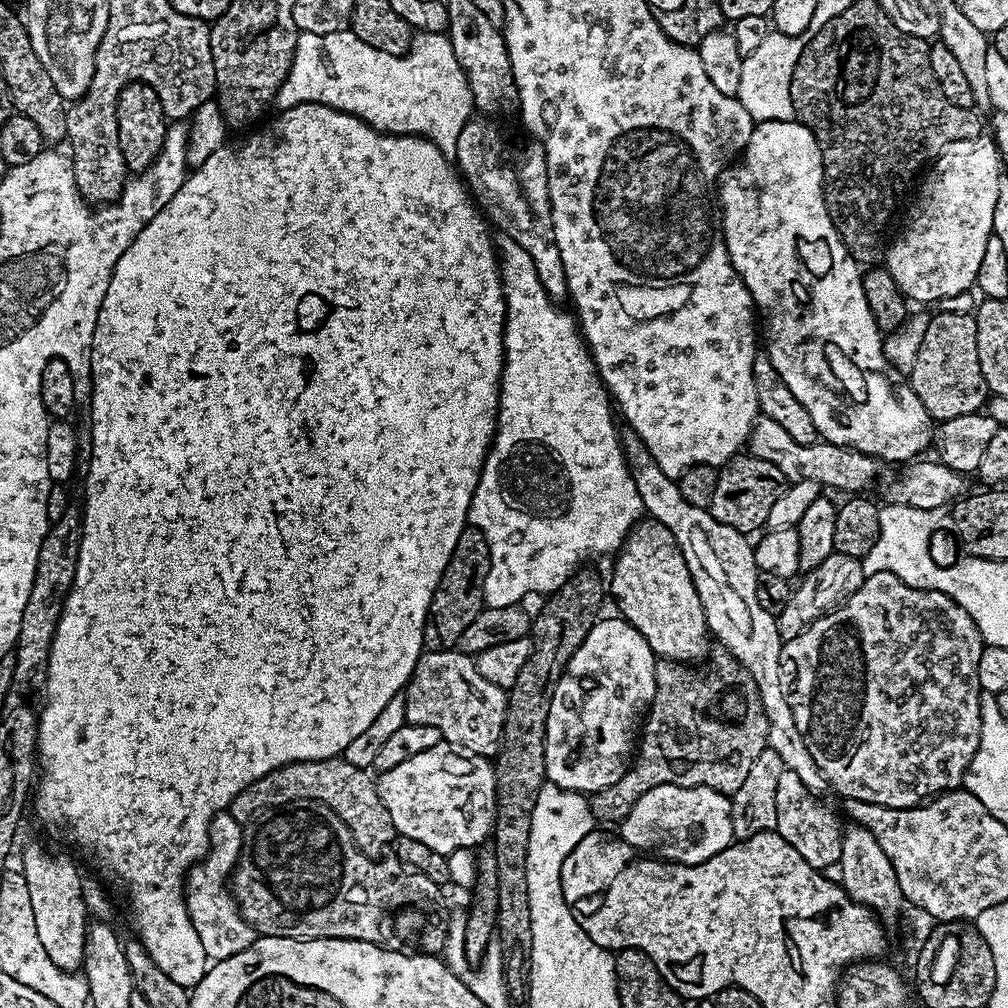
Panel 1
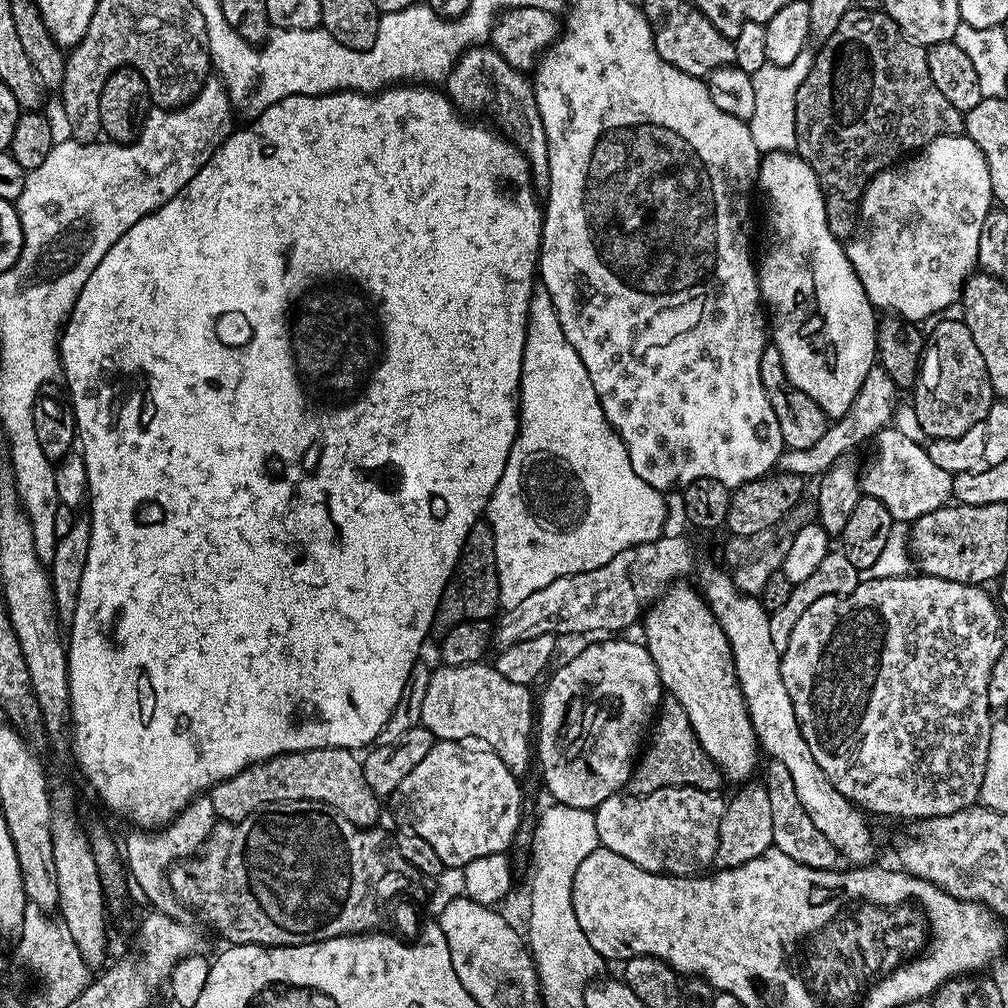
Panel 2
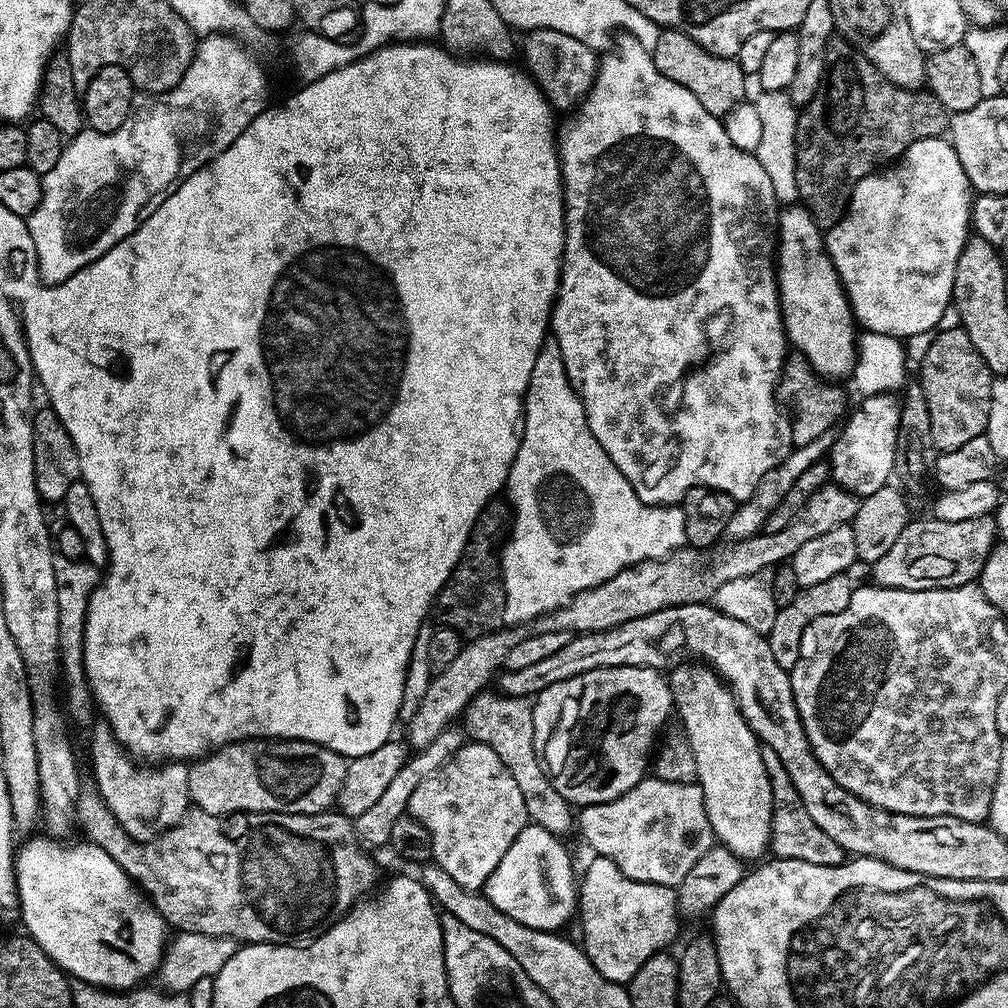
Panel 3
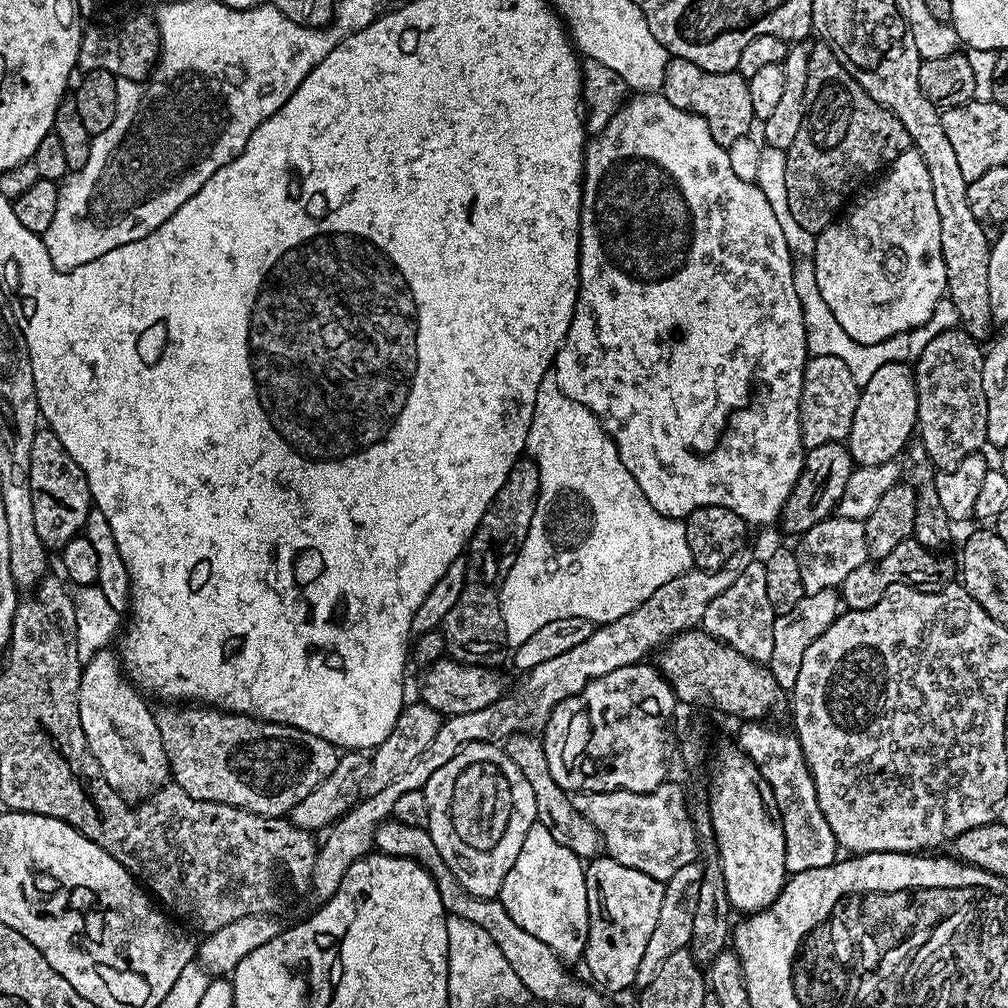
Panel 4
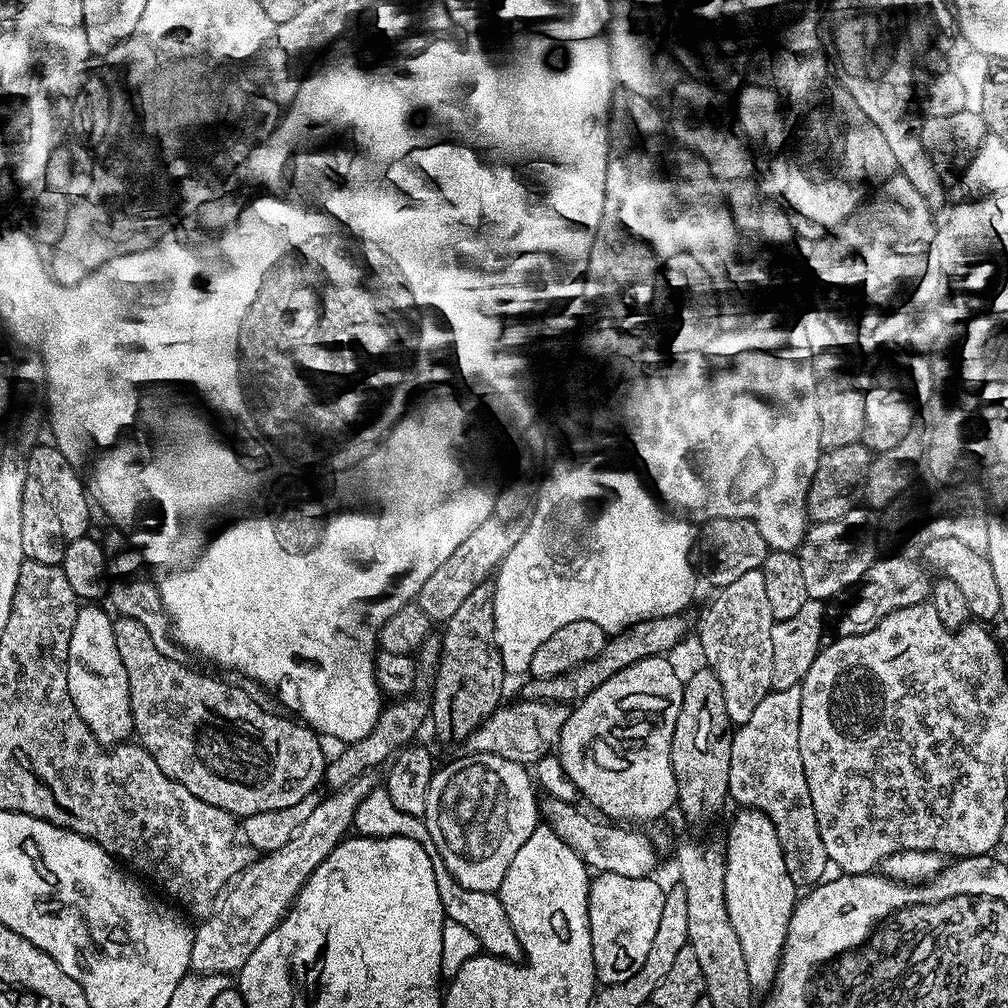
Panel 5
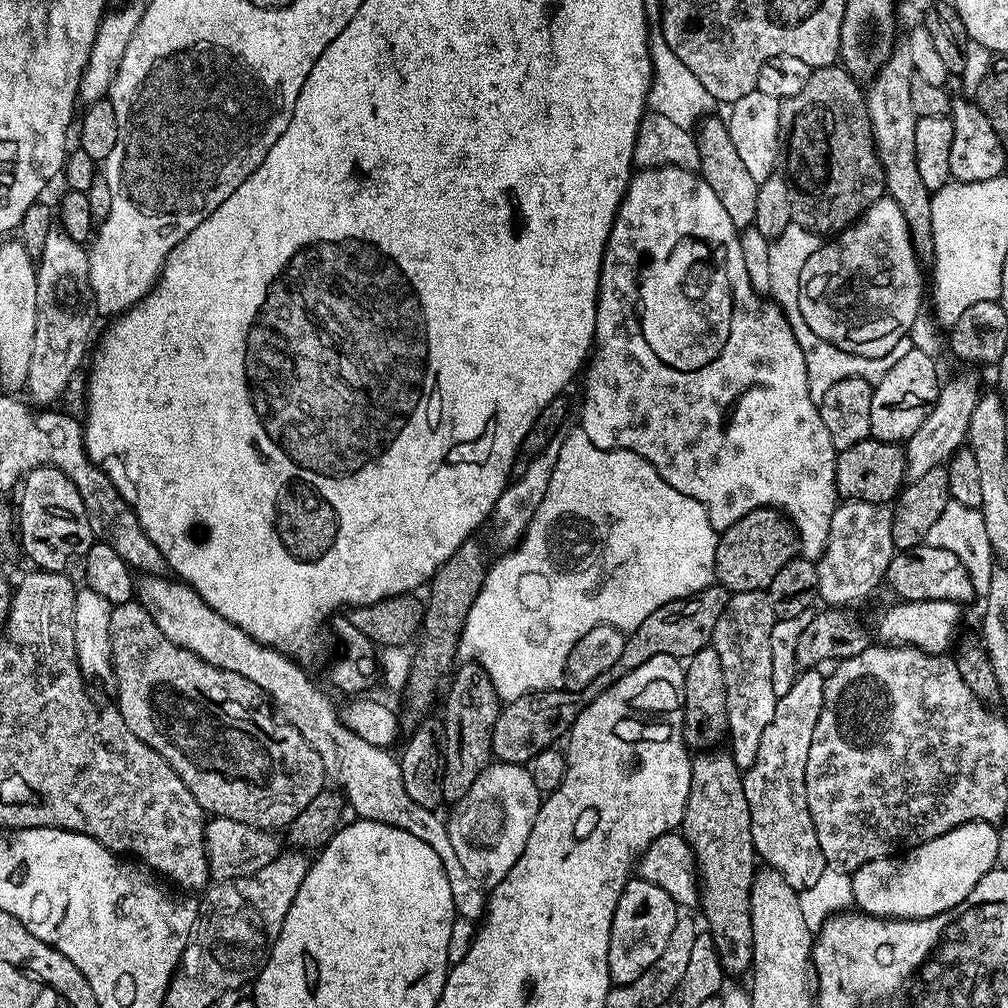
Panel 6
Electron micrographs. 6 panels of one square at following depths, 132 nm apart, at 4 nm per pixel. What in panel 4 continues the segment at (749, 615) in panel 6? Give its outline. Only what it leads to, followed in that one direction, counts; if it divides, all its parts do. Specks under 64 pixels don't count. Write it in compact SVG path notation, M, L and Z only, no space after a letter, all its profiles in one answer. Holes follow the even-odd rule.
M753 558L738 578L706 607L702 628L714 639L738 650L738 654L757 662L767 662L774 654L776 617L766 594L766 570L759 559Z

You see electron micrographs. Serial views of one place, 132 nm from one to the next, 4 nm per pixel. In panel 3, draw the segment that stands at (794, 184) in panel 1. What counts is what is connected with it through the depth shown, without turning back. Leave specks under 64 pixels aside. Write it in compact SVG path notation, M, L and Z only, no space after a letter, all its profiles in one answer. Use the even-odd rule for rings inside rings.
M788 206L784 209L778 216L778 247L774 253L784 335L787 336L789 345L808 359L810 366L819 376L823 376L829 382L840 382L855 366L858 325L853 317L852 308L848 305L848 295L840 285L832 260L824 248L824 232L816 225L815 218L807 208Z

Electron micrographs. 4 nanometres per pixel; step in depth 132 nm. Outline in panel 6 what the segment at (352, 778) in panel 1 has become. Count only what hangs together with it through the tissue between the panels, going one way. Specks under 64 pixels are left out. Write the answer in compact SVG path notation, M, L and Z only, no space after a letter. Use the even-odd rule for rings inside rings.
M138 602L113 607L110 638L116 680L115 707L120 709L132 733L154 749L176 771L178 778L182 778L205 813L234 818L234 822L246 822L255 828L284 830L298 814L302 814L302 810L306 810L306 806L310 806L319 792L325 791L324 763L310 742L306 742L294 726L277 719L263 699L248 696L249 685L238 682L233 672L218 670L218 666L202 662L198 654L174 646L174 642L154 626L154 618L150 618Z

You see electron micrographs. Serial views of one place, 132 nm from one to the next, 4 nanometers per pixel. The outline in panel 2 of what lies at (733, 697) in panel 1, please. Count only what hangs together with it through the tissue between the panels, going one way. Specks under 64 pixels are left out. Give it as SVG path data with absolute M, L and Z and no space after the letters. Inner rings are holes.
M665 695L654 717L654 727L647 737L646 747L635 761L632 777L628 779L626 785L627 791L634 796L644 796L652 791L662 790L663 787L716 790L719 789L719 784L722 784L720 770L706 754L706 750L702 750L690 726L690 718L686 718L686 710L680 708L680 704L673 696Z

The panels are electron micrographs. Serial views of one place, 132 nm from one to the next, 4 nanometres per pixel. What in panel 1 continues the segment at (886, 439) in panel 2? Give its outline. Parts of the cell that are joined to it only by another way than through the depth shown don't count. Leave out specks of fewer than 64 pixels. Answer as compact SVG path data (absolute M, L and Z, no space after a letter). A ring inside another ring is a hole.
M761 415L752 427L746 448L751 455L778 466L778 470L782 470L784 479L789 485L810 480L818 482L825 489L837 488L838 491L844 492L843 494L863 493L864 487L882 468L881 461L876 457L868 456L865 452L856 452L852 448L843 448L827 442L814 444L794 442L794 438L790 438L790 434L786 434L786 430L782 430L782 426L774 422L774 418L765 415Z

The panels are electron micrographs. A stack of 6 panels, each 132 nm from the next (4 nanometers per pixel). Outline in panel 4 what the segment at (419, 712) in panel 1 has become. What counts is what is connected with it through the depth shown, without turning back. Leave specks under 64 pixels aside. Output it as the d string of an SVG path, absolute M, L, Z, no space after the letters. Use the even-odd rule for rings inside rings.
M518 733L506 740L506 751L508 757L522 770L526 782L530 782L530 790L534 790L534 806L539 827L550 830L554 842L558 846L566 846L566 850L570 850L575 856L599 857L602 852L599 831L582 814L574 810L571 795L565 792L562 786L558 786L558 782L554 782L554 774L550 774L550 762L546 762L543 739L536 734Z

